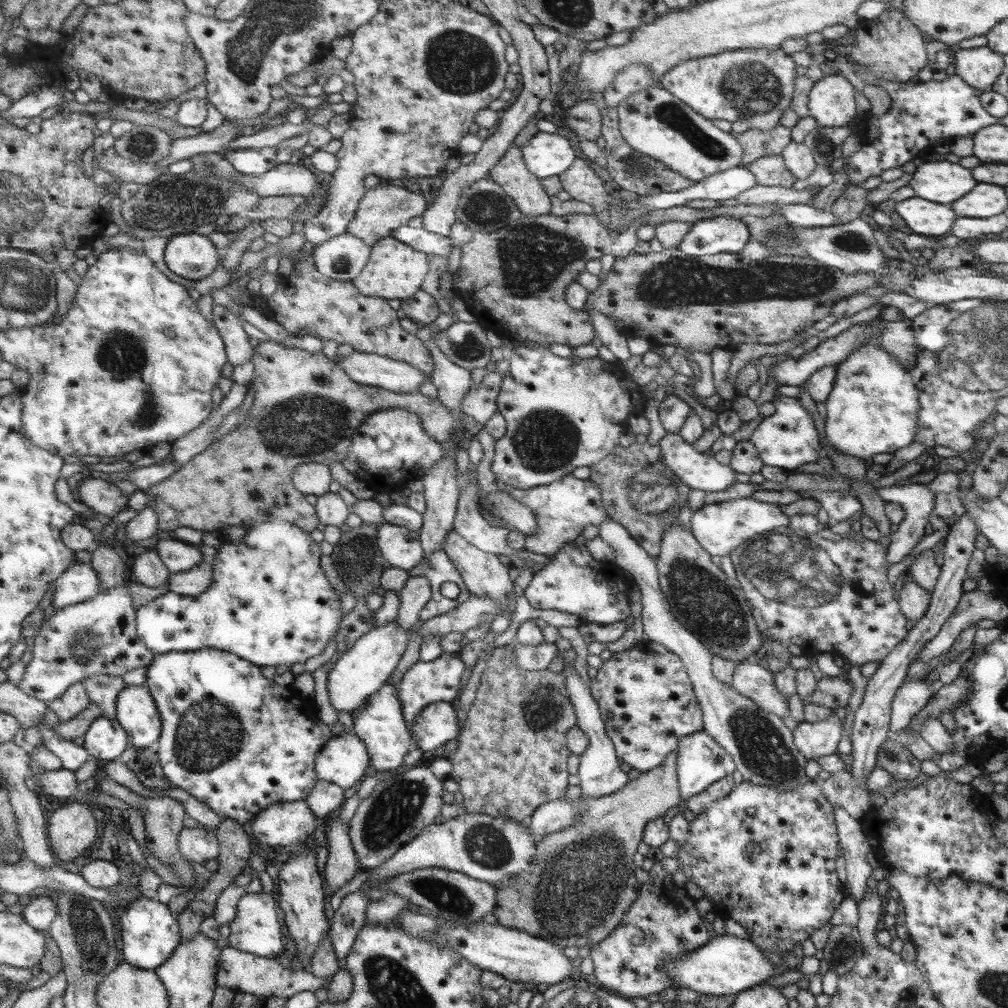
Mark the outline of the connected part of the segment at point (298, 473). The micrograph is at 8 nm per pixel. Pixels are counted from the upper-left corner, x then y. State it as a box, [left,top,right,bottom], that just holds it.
[293,462,332,496]

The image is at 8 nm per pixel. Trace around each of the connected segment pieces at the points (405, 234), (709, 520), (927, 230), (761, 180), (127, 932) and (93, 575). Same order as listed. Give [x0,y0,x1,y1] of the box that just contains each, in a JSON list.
[[391,226,454,257],[690,497,789,556],[895,195,956,238],[747,155,798,188],[121,898,184,970],[55,563,102,610]]

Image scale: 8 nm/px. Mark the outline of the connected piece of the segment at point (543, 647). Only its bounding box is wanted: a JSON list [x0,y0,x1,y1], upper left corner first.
[514,642,558,671]

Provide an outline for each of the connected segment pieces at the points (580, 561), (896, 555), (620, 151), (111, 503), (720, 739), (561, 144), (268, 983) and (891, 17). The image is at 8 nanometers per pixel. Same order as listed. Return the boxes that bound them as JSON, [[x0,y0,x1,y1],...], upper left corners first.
[[523,542,630,625],[877,483,935,565],[601,108,694,197],[79,474,130,518],[598,518,871,821],[522,131,574,179],[218,947,325,998],[848,8,928,82]]

